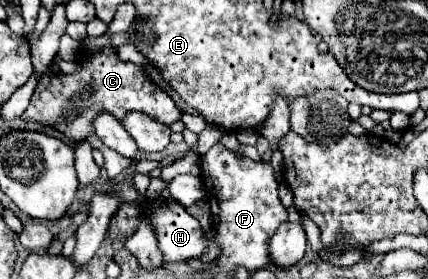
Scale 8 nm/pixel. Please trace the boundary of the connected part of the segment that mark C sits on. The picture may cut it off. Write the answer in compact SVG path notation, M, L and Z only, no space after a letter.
M82 43L78 49L76 63L78 63L78 69L70 75L44 73L40 77L36 91L30 99L30 105L22 113L24 121L50 125L76 143L82 143L88 135L94 133L92 123L98 111L110 111L110 115L114 115L118 121L122 121L128 111L146 113L154 121L164 123L164 125L180 121L182 111L176 107L170 95L162 91L158 85L154 85L140 65L120 61L118 49L102 47L90 53L86 45Z

